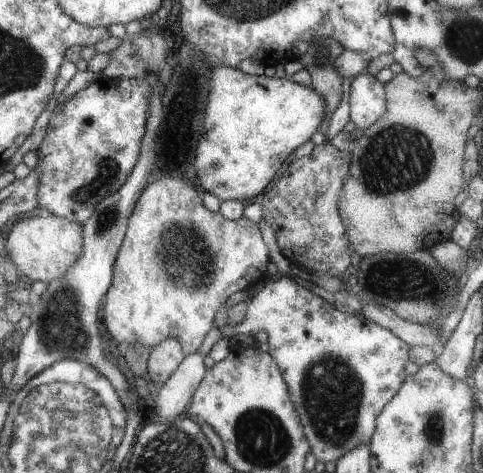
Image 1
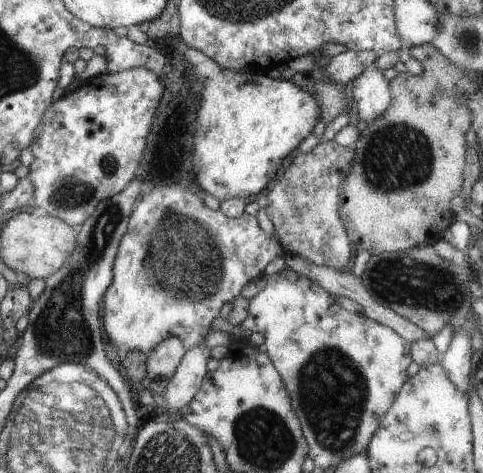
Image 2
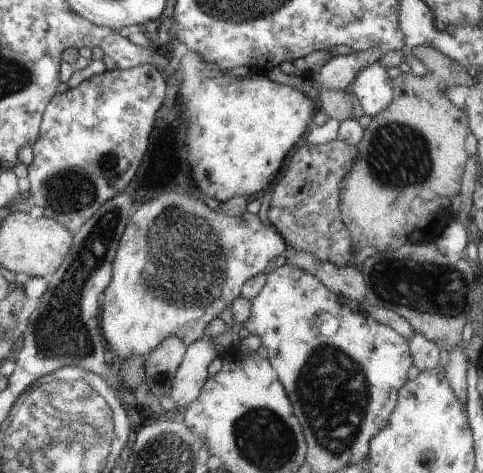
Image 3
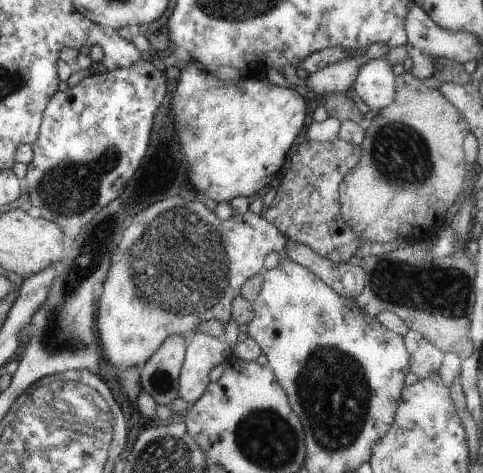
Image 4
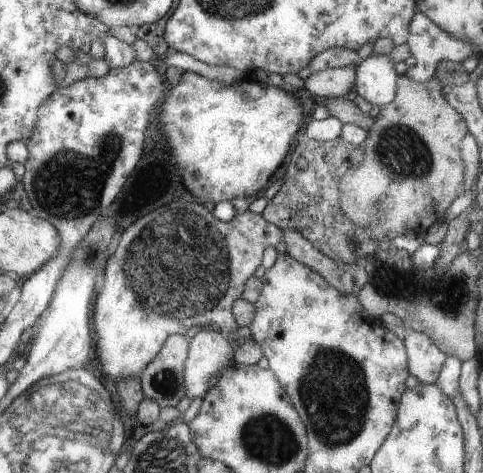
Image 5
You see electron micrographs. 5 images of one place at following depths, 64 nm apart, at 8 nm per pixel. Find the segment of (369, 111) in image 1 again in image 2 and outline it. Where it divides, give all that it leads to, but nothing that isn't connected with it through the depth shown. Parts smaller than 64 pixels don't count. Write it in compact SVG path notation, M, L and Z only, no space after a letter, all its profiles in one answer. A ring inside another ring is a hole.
M371 66L351 81L352 102L355 102L359 121L368 123L389 106L390 86L385 86L381 73L381 69Z

